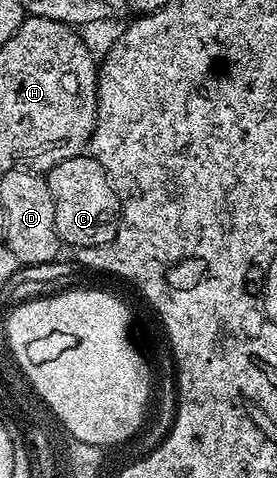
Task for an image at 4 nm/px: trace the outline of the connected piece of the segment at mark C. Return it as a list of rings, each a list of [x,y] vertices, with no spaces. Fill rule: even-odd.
[[[87,153],[75,154],[73,158],[61,157],[59,161],[46,174],[50,196],[54,200],[56,235],[65,247],[107,246],[116,239],[120,202],[102,164]]]

